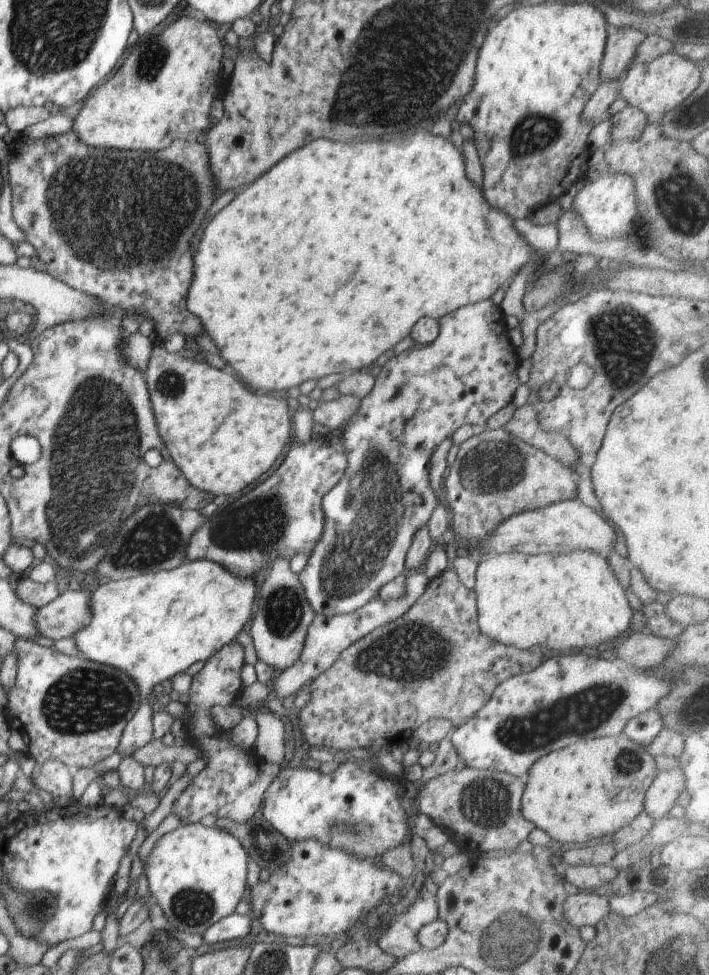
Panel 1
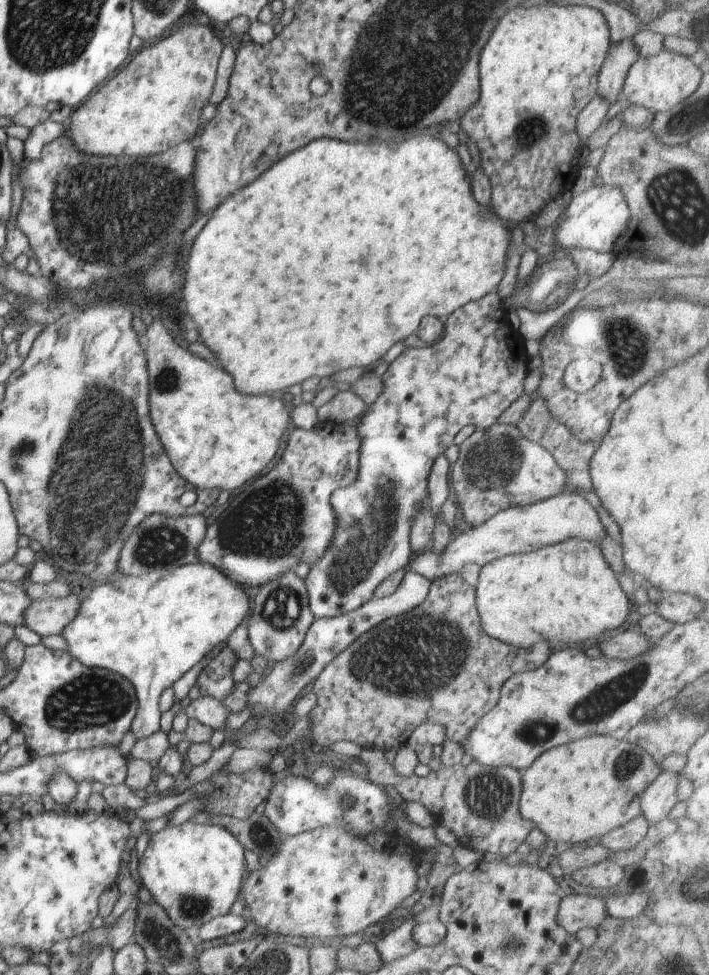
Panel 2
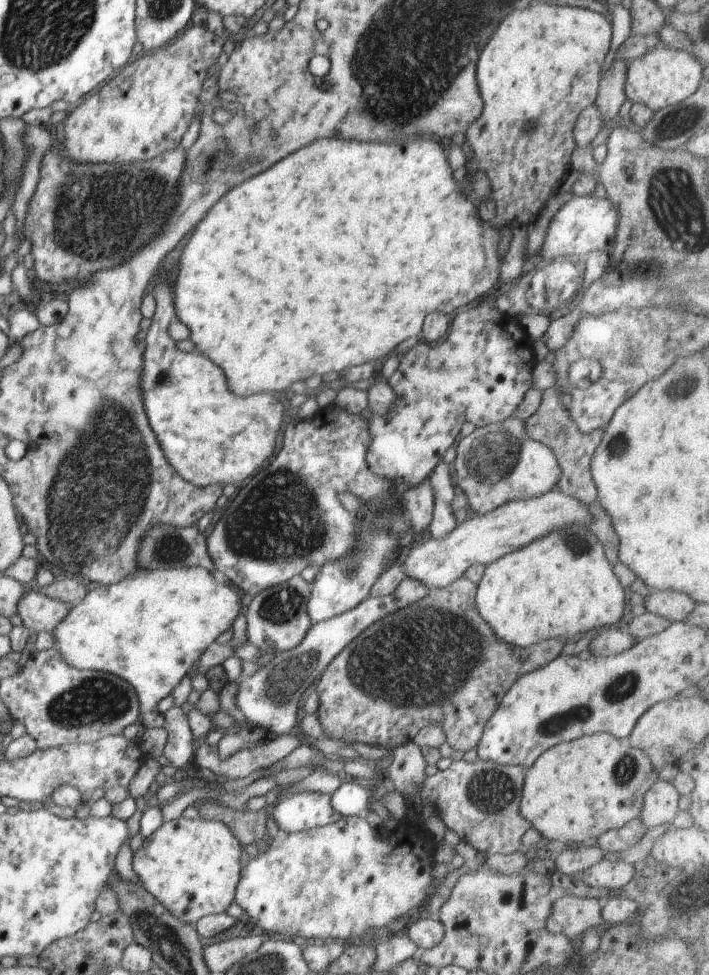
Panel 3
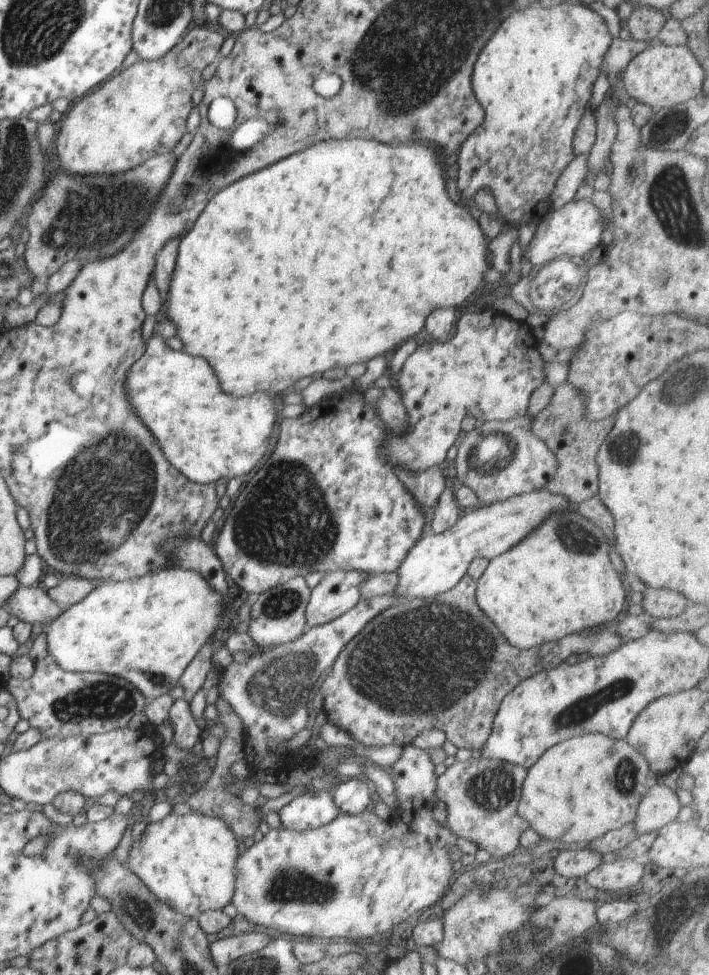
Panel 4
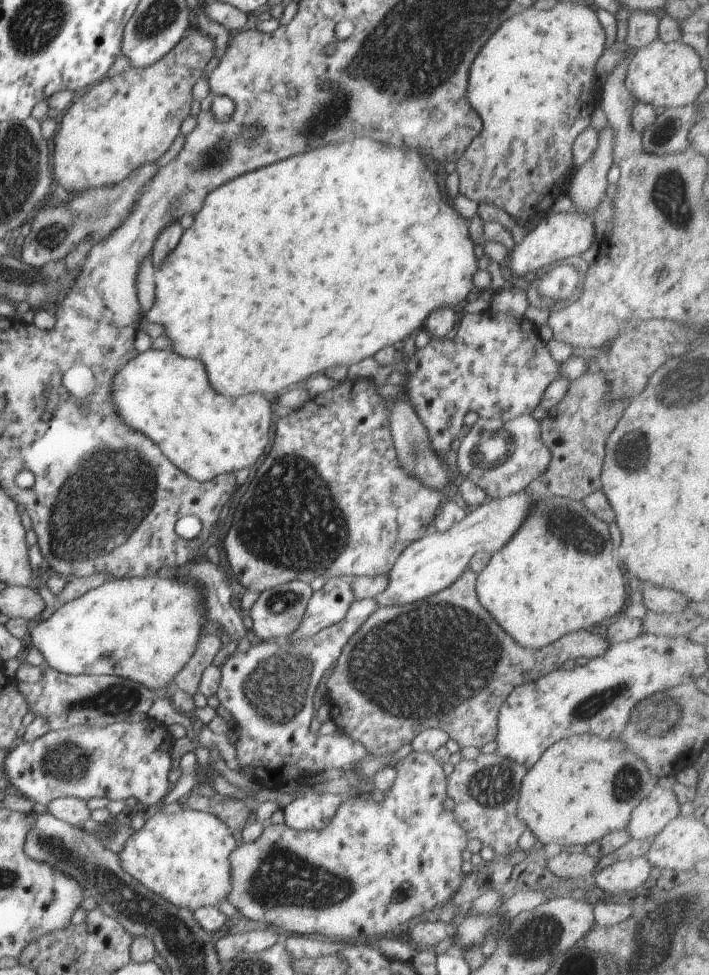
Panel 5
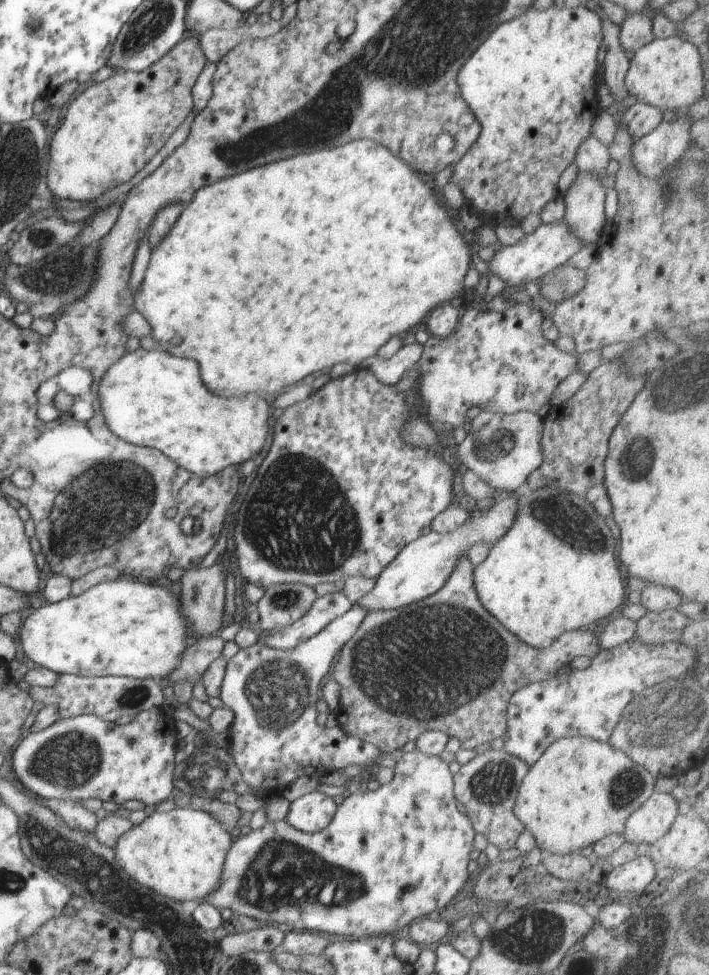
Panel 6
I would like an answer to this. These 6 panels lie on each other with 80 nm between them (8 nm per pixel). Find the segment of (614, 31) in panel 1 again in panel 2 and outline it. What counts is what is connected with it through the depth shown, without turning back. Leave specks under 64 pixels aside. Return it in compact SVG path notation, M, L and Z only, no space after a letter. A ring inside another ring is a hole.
M626 37L612 41L602 63L597 94L609 102L609 107L618 100L618 94L623 91L623 84L630 67L640 57L633 38Z

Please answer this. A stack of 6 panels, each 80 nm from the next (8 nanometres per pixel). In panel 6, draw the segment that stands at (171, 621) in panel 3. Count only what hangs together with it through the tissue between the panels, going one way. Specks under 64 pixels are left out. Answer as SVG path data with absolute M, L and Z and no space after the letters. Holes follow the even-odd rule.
M125 576L99 583L81 596L69 597L61 602L45 603L39 600L34 608L25 614L18 636L24 657L33 661L36 667L46 668L55 674L150 678L160 683L169 679L170 672L182 662L186 646L193 641L189 635L186 616L180 614L180 600L170 588Z

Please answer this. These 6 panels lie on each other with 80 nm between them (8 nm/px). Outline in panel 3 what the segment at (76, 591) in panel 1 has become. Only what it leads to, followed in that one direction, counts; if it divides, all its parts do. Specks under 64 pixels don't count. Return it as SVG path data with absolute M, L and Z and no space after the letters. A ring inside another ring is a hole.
M40 592L26 593L17 606L23 626L30 632L53 634L59 622L71 611L71 607L58 599L51 599Z

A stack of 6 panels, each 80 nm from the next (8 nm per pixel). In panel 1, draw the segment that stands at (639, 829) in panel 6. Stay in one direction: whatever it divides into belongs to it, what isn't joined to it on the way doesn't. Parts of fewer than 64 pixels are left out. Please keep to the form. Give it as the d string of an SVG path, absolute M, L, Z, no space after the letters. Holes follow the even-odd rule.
M681 767L659 772L644 794L643 803L647 814L655 821L668 815L685 790L686 780Z

